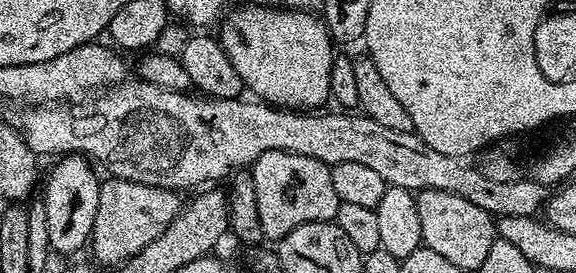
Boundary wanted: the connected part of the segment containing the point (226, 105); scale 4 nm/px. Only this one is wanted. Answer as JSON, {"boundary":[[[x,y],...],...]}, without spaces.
{"boundary":[[[125,79],[119,85],[111,86],[100,99],[96,110],[89,117],[79,117],[78,114],[68,110],[71,108],[61,107],[56,103],[29,108],[21,115],[18,123],[20,136],[37,155],[78,153],[91,159],[97,166],[105,165],[109,169],[107,172],[113,177],[121,177],[130,183],[146,183],[150,187],[162,187],[173,191],[185,191],[184,189],[190,188],[191,185],[216,183],[219,177],[227,178],[245,167],[250,167],[259,157],[266,155],[266,151],[286,151],[318,159],[329,167],[338,163],[363,163],[365,167],[378,171],[378,175],[382,175],[388,186],[413,191],[441,189],[452,192],[474,203],[483,211],[491,213],[496,219],[510,215],[537,216],[545,208],[550,196],[549,190],[542,183],[527,176],[520,175],[512,182],[488,179],[475,164],[464,165],[468,163],[459,157],[442,155],[442,151],[434,151],[434,147],[426,144],[415,131],[410,133],[390,131],[390,127],[382,127],[382,123],[374,123],[374,119],[357,115],[352,111],[335,111],[336,113],[287,111],[259,99],[248,99],[252,101],[209,99],[207,96],[193,95],[191,92],[170,91],[166,87],[158,87],[154,83],[146,83],[139,79]]]}

